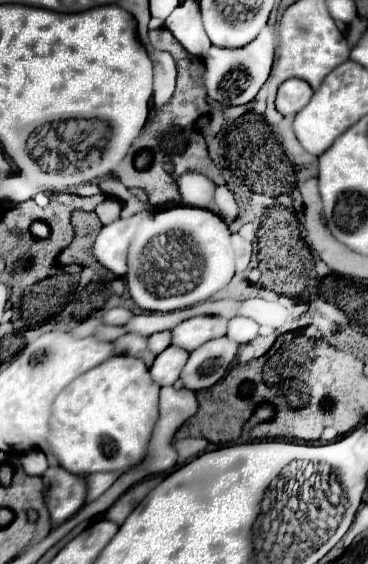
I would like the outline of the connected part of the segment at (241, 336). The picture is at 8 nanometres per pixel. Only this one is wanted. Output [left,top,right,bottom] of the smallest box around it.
[226,316,260,344]

